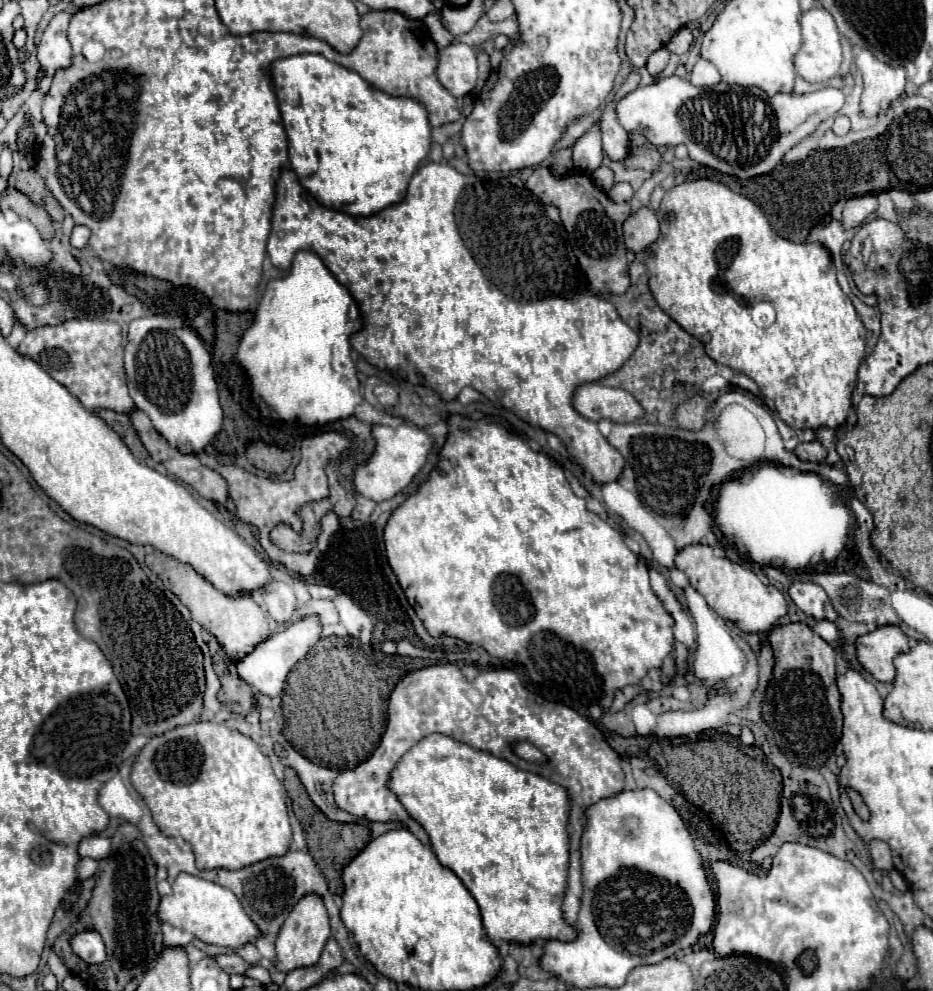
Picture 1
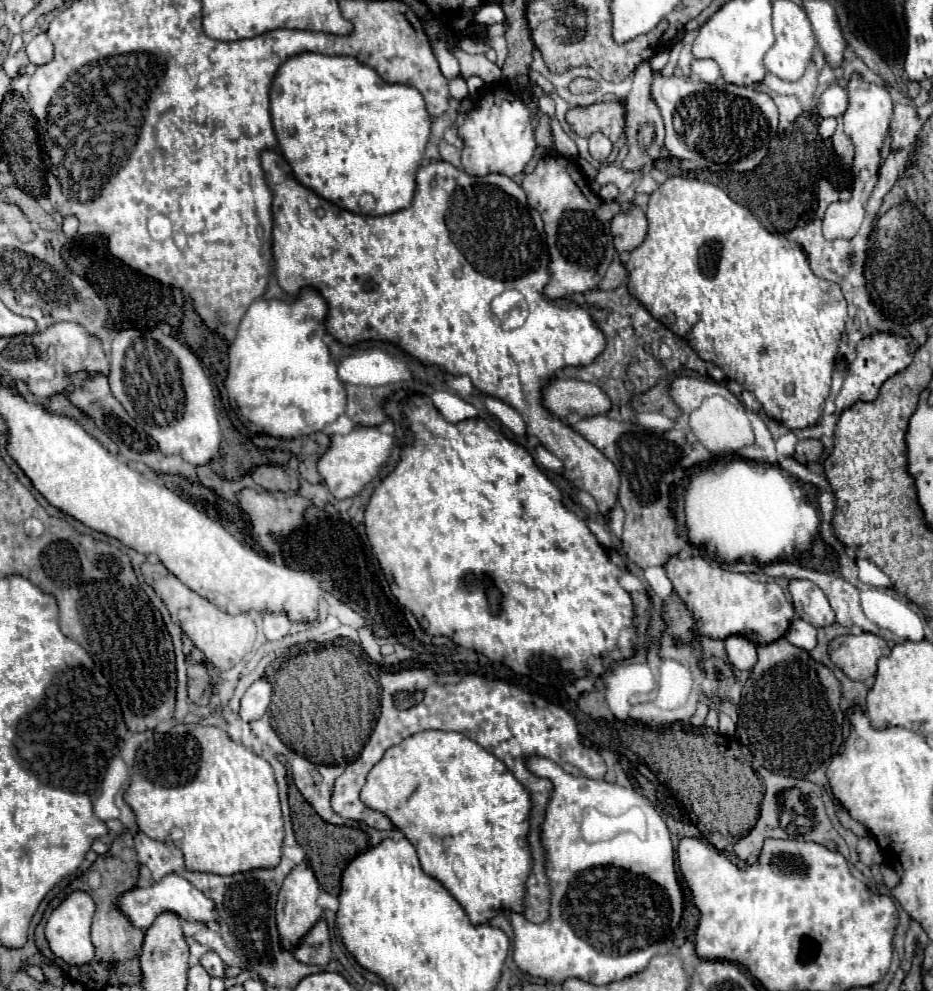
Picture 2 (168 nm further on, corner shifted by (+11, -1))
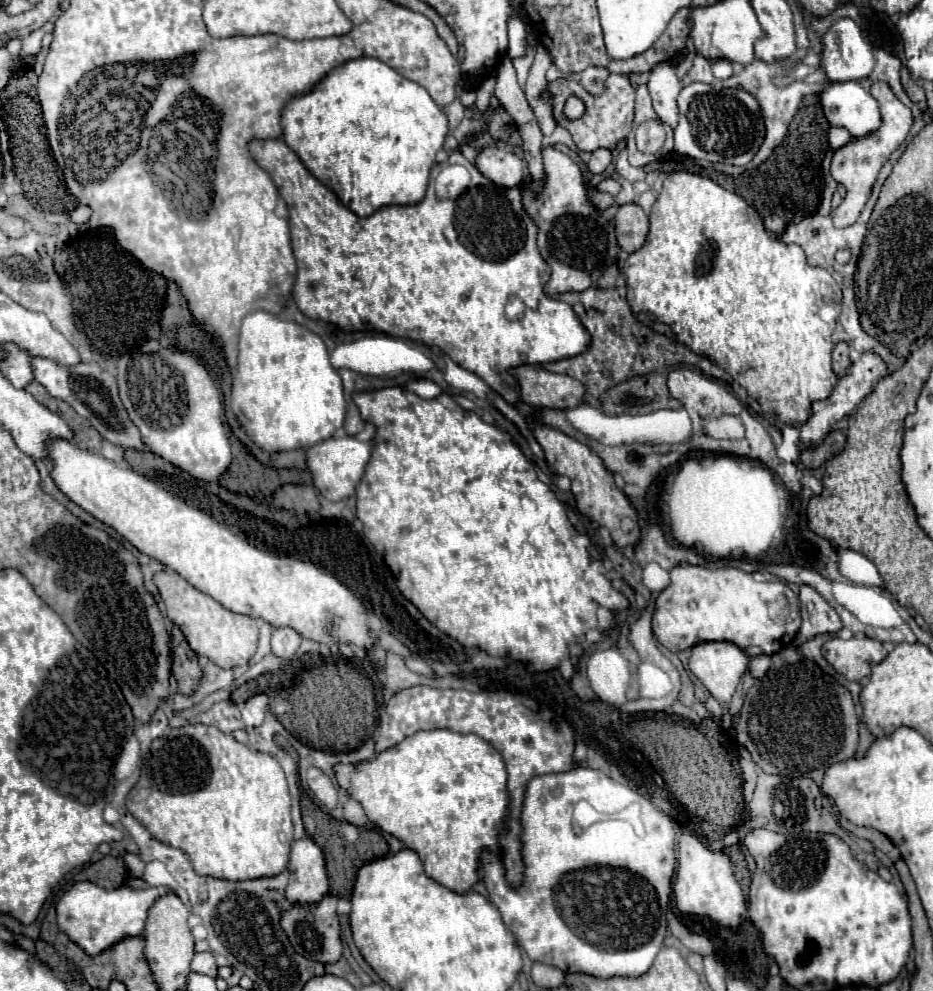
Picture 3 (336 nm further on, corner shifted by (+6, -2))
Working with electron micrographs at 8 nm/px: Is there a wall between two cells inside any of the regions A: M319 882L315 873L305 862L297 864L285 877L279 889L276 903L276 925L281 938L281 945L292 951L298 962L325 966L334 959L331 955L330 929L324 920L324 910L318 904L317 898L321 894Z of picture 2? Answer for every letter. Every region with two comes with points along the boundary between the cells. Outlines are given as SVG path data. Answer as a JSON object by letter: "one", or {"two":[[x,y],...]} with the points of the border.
{"A":{"two":[[323,917],[300,938],[292,950]]}}

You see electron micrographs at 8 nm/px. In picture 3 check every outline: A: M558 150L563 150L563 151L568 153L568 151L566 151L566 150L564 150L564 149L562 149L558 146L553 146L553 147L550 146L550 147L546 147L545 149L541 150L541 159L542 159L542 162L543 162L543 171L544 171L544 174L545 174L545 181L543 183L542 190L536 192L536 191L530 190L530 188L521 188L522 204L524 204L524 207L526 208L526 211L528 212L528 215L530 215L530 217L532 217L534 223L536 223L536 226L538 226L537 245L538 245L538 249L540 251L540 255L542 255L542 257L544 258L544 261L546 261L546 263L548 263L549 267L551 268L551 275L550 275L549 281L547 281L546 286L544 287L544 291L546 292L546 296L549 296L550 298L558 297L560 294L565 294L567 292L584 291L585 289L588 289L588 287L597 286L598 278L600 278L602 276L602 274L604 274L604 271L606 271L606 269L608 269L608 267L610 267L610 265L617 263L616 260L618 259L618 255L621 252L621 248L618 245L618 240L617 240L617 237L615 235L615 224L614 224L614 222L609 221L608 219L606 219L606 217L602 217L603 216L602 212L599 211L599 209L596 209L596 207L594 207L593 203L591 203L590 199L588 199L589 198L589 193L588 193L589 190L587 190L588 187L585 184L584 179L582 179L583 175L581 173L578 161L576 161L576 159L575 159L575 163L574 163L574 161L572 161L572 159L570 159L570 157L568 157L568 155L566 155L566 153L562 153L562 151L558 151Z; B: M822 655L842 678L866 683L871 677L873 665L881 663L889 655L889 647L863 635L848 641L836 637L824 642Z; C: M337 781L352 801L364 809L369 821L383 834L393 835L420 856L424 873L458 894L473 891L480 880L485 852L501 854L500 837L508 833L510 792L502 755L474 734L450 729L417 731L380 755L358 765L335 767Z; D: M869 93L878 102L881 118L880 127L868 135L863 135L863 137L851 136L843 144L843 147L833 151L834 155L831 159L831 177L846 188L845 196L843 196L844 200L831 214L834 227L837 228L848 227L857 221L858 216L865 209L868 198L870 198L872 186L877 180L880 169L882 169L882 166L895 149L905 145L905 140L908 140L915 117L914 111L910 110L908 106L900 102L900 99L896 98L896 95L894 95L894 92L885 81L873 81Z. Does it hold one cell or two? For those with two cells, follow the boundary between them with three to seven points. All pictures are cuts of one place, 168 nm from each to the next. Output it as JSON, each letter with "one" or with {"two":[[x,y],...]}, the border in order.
{"A":"one","B":"one","C":"one","D":"one"}

